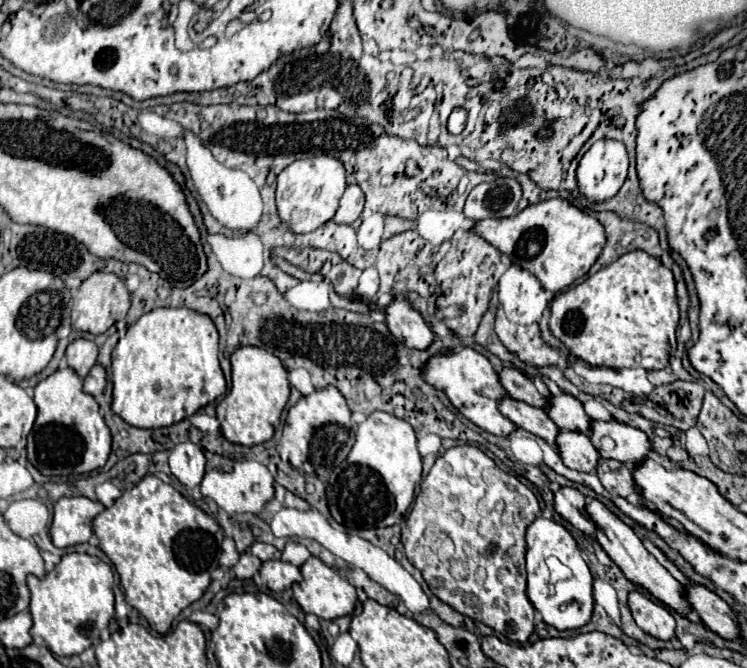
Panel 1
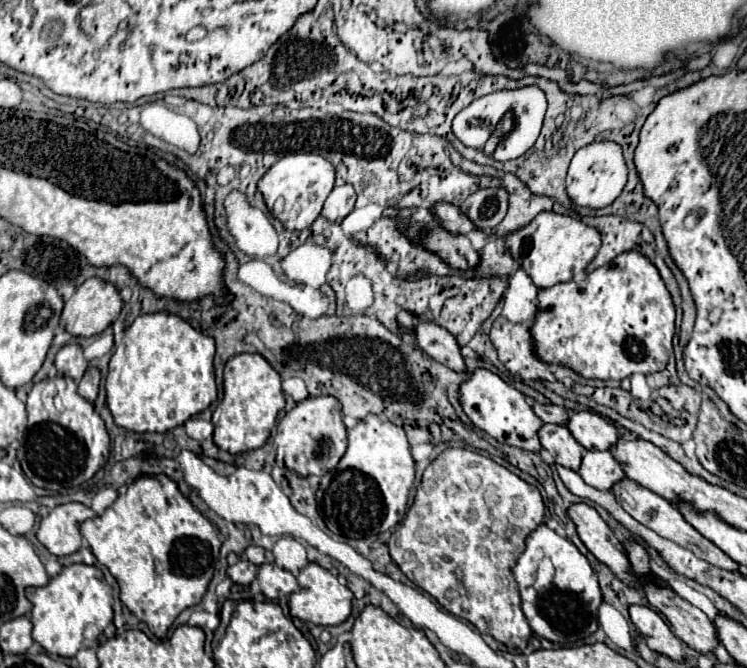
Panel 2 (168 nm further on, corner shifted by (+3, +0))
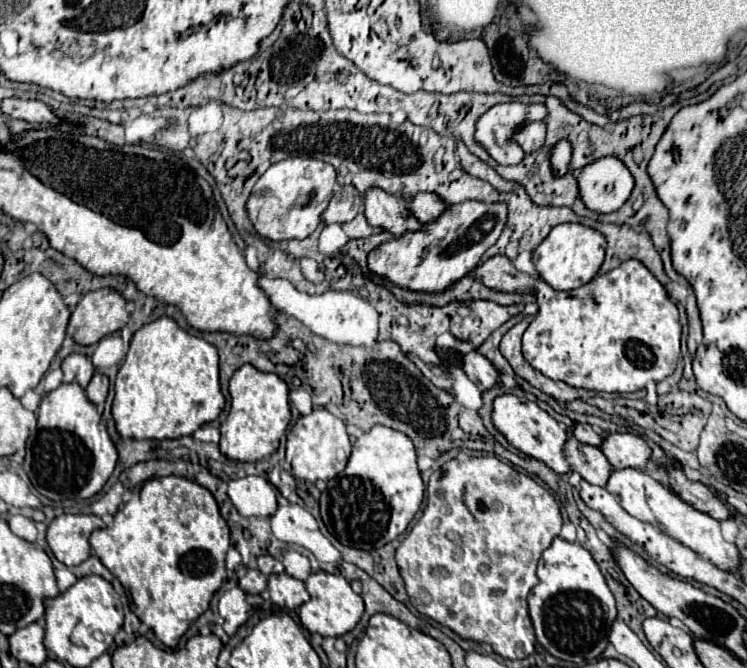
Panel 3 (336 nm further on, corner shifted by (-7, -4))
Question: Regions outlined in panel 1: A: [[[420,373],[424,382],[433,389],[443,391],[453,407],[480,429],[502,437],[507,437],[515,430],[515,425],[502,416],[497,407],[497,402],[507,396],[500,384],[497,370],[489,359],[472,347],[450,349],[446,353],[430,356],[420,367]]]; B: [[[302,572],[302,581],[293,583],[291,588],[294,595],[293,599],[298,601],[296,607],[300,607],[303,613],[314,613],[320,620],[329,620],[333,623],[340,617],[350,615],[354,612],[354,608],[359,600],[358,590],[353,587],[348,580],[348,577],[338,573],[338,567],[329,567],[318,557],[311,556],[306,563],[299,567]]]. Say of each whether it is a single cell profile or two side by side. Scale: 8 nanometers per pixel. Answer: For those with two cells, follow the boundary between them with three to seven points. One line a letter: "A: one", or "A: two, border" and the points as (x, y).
A: one
B: one

